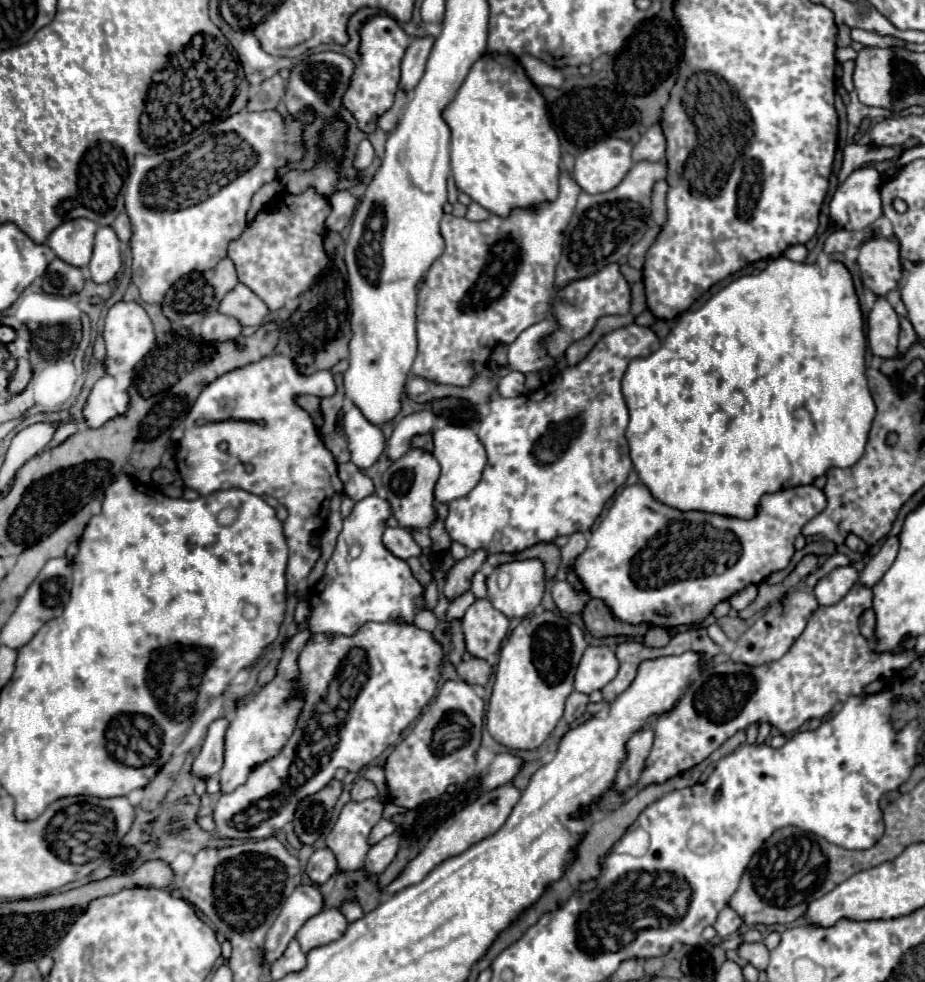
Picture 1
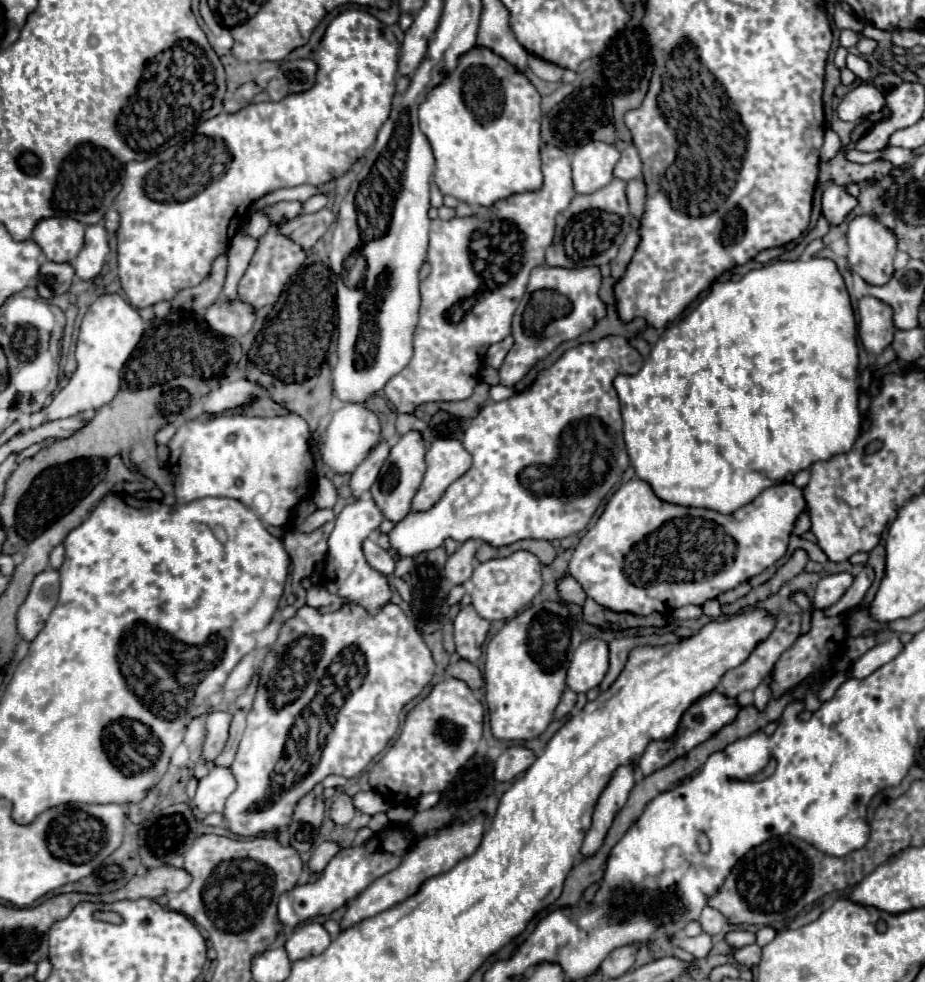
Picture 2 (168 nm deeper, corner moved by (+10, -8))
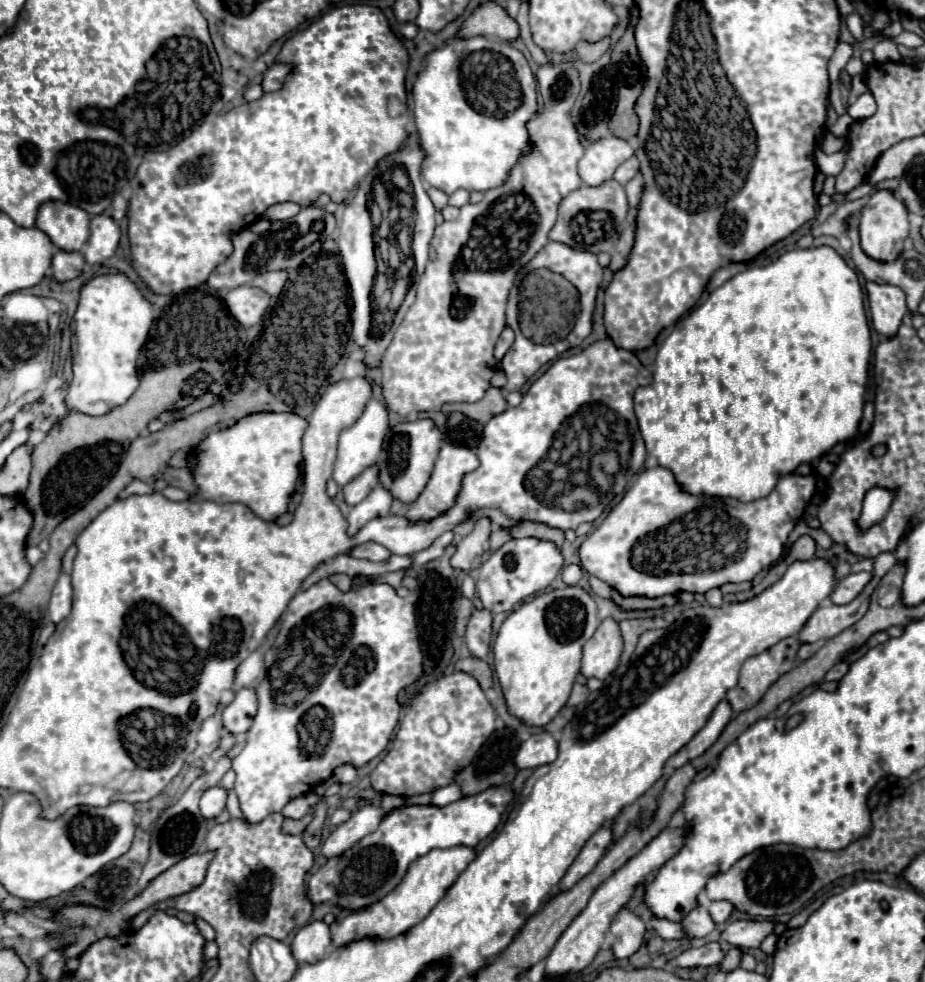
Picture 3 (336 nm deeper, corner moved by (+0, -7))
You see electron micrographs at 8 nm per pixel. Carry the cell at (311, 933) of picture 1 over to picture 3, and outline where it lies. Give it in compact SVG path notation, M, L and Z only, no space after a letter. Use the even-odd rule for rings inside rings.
M322 920L308 922L304 928L296 932L292 940L292 954L298 960L298 964L314 964L326 958L330 944L332 944L330 928Z

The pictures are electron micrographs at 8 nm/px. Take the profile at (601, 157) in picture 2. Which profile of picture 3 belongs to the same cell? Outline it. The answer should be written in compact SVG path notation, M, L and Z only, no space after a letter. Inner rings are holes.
M616 136L600 138L586 148L578 164L580 178L588 186L598 186L604 180L610 180L614 170L622 162L626 162L632 154L634 154L634 148L626 140L616 138Z

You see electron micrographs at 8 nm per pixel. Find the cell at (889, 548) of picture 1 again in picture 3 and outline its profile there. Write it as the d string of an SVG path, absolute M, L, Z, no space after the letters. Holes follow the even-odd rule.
M858 596L856 600L844 606L836 606L836 604L820 606L812 614L812 618L806 622L806 626L800 630L798 634L800 644L814 644L818 640L830 640L842 630L846 630L848 626L854 626L866 614L868 602L870 600L864 600L862 596Z

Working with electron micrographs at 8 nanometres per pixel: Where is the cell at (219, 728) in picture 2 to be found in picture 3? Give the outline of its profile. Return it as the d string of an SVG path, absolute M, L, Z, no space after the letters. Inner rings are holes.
M242 688L236 692L236 698L230 706L224 710L224 726L232 734L244 734L252 726L252 718L258 710L258 698L256 690Z

